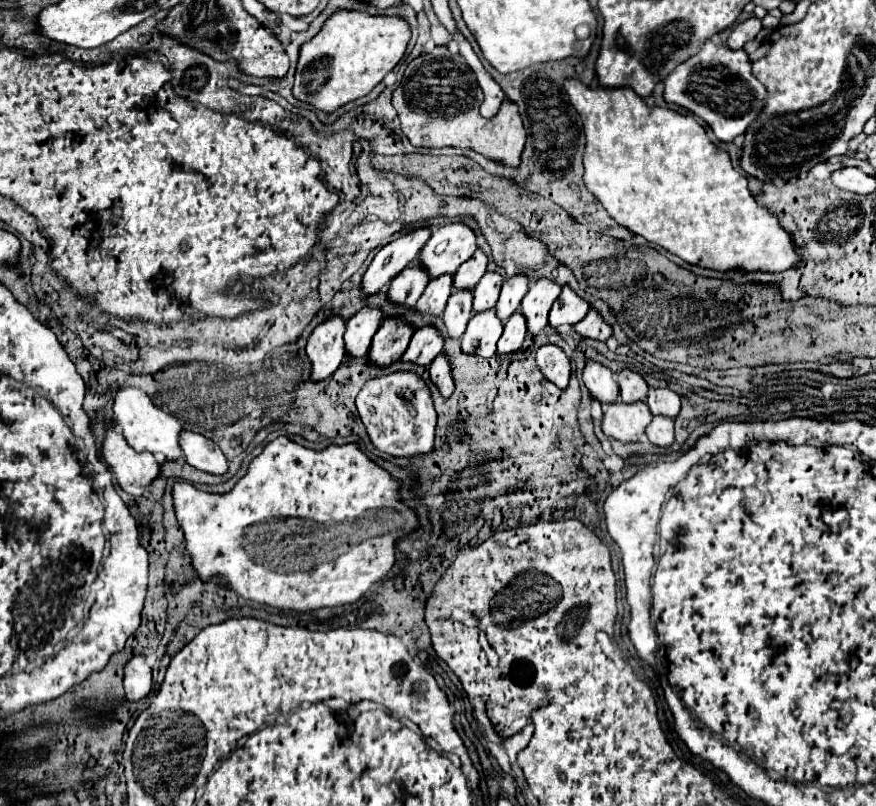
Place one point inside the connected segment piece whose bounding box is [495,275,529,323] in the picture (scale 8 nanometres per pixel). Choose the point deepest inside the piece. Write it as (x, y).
(513, 291)

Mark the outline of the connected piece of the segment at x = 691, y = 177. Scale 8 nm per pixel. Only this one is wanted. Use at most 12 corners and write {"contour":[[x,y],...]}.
{"contour":[[565,89],[585,185],[689,265],[781,273],[791,233],[693,115]]}

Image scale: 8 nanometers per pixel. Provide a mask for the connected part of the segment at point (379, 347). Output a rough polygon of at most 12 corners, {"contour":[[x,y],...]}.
{"contour":[[385,319],[373,337],[369,363],[389,367],[403,357],[413,327]]}

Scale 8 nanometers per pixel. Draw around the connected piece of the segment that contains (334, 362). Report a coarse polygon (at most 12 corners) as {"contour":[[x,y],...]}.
{"contour":[[345,319],[317,325],[307,341],[311,381],[345,359]]}

